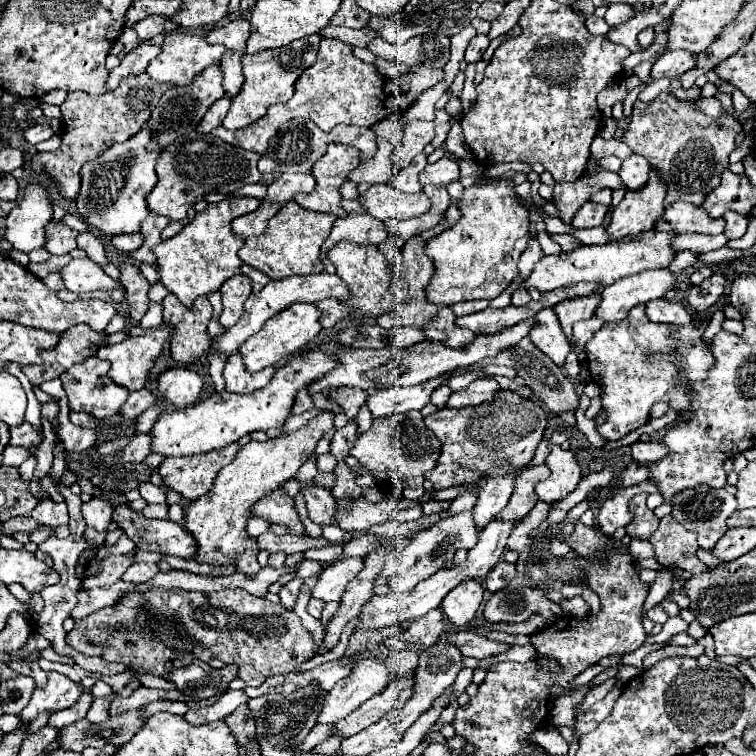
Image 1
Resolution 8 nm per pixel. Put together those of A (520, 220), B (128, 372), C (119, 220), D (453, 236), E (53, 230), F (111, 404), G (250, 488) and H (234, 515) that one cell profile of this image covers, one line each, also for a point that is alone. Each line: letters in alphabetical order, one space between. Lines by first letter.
A D
B
C
E
F
G H

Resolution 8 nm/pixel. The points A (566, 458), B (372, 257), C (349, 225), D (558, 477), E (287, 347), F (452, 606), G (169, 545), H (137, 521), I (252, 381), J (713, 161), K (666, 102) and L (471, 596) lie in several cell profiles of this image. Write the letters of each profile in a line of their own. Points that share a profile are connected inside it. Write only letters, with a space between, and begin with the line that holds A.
A D
B
C
E
F L
G H
I
J K

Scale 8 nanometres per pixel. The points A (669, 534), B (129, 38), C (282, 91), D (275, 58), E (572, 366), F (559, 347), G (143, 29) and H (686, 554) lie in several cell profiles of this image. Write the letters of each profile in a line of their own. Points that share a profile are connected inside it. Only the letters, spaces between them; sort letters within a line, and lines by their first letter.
A H
B
C D
E
F
G

